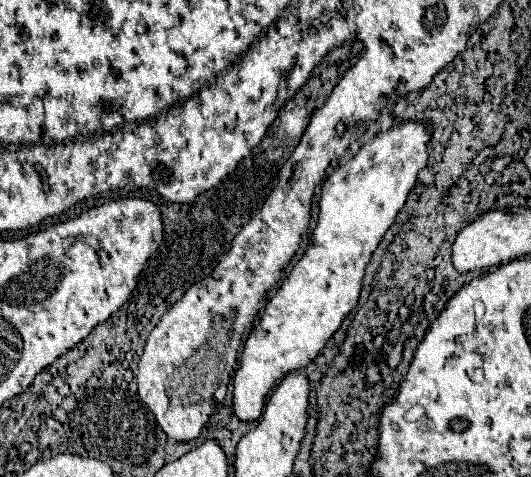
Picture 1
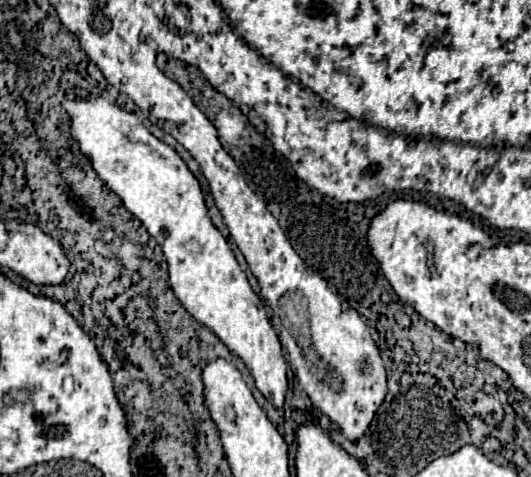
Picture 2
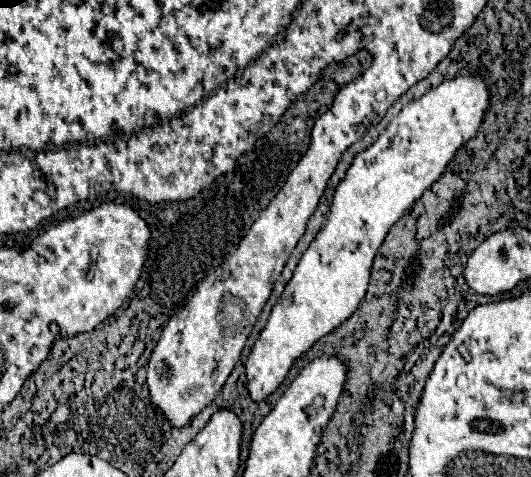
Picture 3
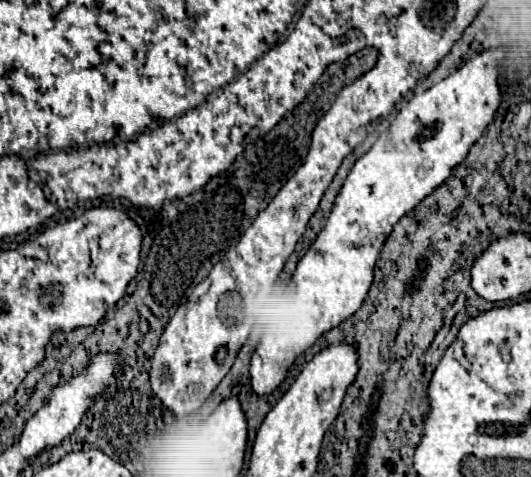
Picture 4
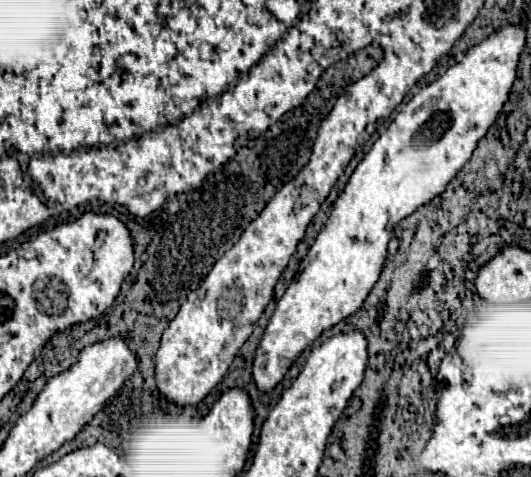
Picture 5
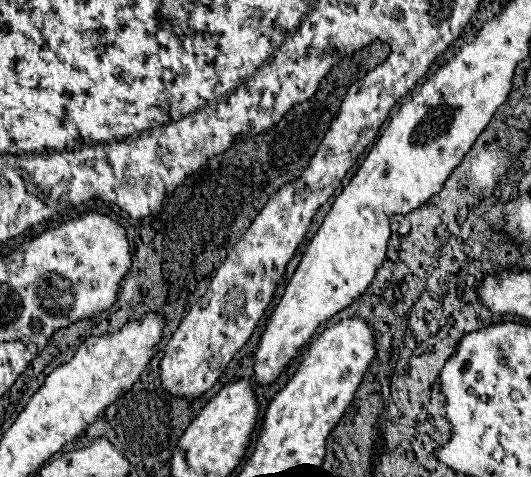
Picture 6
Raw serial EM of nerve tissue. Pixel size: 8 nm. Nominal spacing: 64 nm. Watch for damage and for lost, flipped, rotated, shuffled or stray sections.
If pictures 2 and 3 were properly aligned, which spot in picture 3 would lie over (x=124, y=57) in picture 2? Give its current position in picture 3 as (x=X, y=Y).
(x=404, y=56)

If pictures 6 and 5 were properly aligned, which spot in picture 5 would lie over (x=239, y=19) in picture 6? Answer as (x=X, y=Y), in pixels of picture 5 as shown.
(x=231, y=18)

